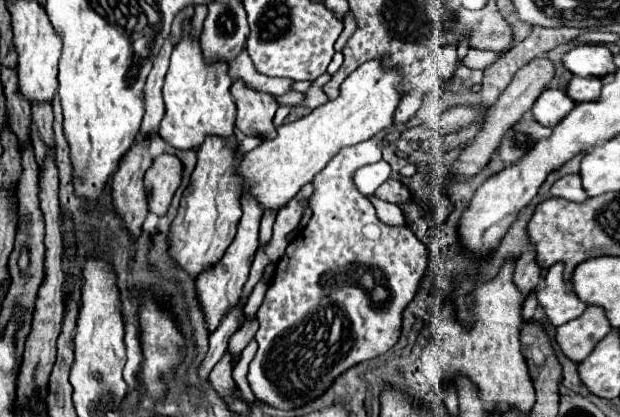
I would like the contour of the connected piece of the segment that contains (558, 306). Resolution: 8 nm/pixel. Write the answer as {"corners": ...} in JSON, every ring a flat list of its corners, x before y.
{"corners":[[556,263,548,269,546,275,546,287,538,289,538,305,544,309,546,319,552,327,560,327,576,317,580,317,586,309,586,305,572,293,572,283,562,279,564,265]]}

